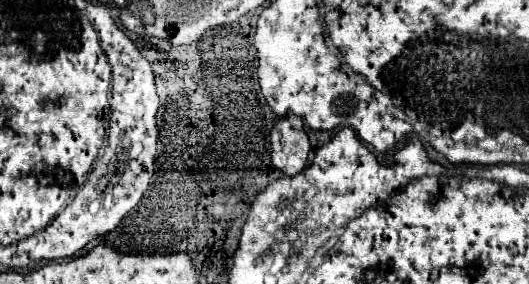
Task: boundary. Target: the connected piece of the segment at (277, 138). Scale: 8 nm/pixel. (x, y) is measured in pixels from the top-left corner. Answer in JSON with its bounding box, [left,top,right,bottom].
[270,114,310,176]

